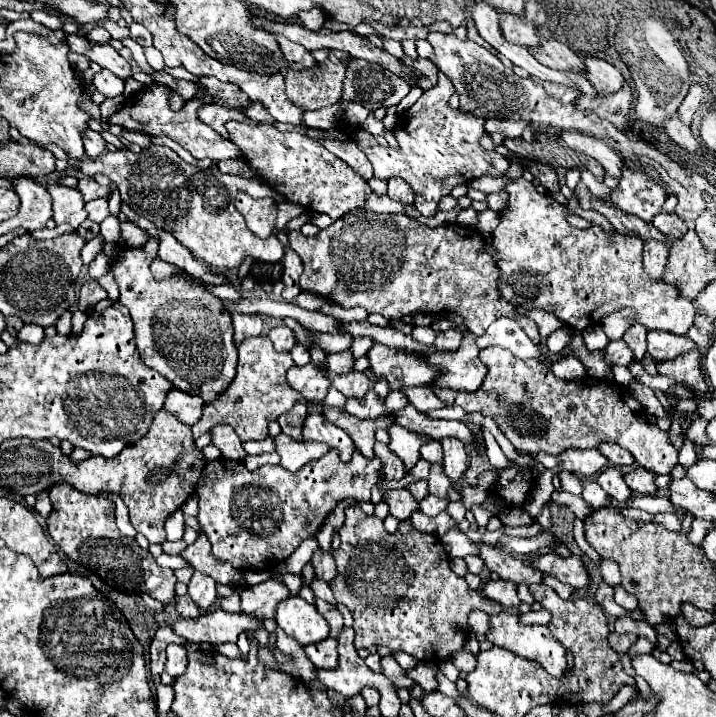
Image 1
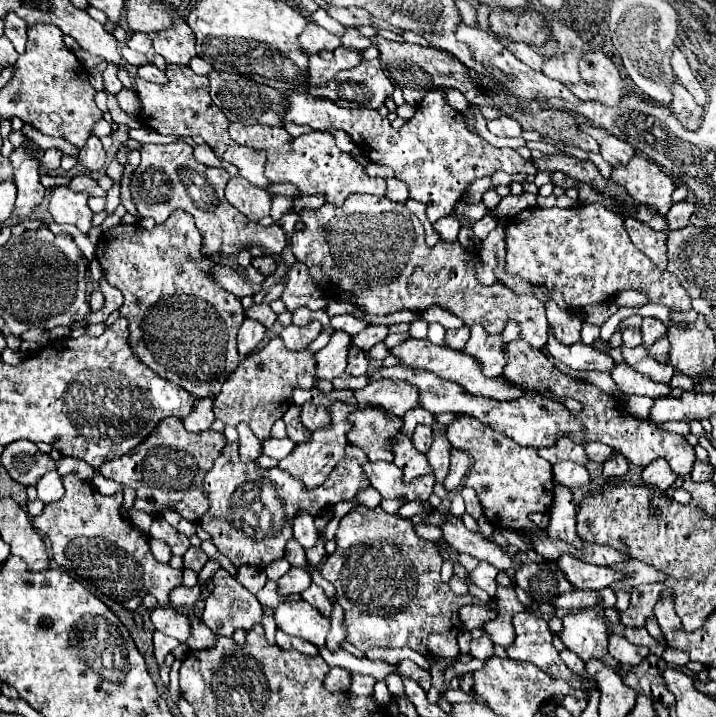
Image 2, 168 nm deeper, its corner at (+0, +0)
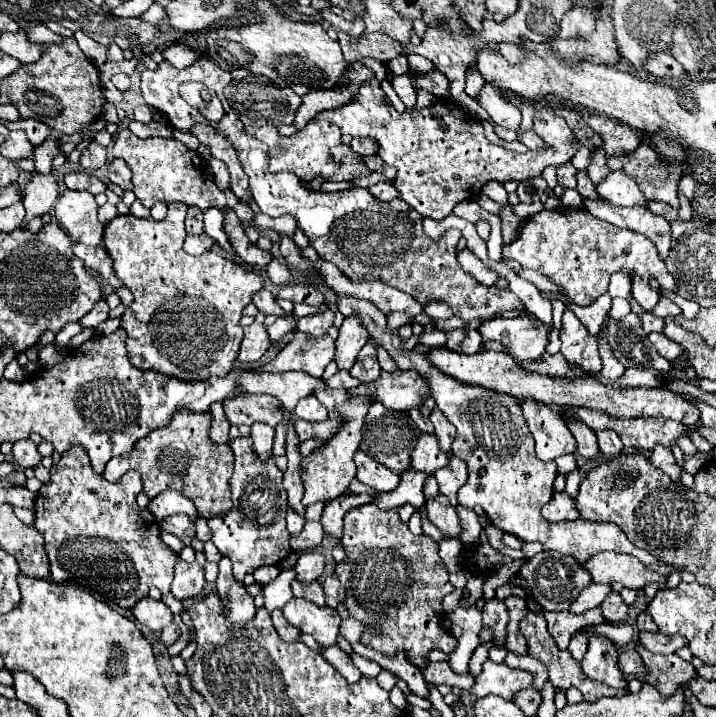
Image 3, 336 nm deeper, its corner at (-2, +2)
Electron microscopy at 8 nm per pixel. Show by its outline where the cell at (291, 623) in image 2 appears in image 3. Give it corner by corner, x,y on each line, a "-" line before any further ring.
291,598
283,606
283,616
289,624
297,626
301,632
315,636
321,646
333,646
337,642
341,618
337,610
329,606
317,606
303,598

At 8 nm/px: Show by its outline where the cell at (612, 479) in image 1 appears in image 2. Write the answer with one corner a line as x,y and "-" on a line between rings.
613,450
611,460
603,464
603,476
613,478
613,476
625,476
625,474
627,474
627,460
625,456
621,456
621,452

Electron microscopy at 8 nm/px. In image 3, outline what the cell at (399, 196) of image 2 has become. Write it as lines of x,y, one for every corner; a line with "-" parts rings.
379,182
379,184
373,184
373,186
369,186
369,192
371,192
373,196
377,196
379,200
383,200
383,202
389,202
389,200
393,200
393,198
399,196
399,190
395,188
393,182

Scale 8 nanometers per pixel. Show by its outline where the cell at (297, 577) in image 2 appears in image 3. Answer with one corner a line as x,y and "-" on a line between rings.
305,552
299,556
293,570
297,572
299,582
309,584
323,574
323,566
325,566
325,558
319,552

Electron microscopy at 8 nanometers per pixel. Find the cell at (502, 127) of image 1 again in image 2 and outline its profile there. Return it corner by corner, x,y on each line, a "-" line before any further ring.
507,116
491,120
491,122
487,122
487,126
497,136
521,136
521,132
523,132
519,122
515,122
513,118
507,118

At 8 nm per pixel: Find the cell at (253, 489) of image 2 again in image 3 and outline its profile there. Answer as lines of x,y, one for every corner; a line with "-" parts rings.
235,438
229,442
235,454
235,470
231,476
231,494
233,494
233,510
221,516
209,518
209,528
213,532
211,542
219,548
223,556
227,556
233,564
235,580
243,582
243,576
253,572
259,566
279,564
291,552
289,532
285,528
287,514
287,492
283,488
283,470
279,470
273,460
259,462
253,452
251,438

